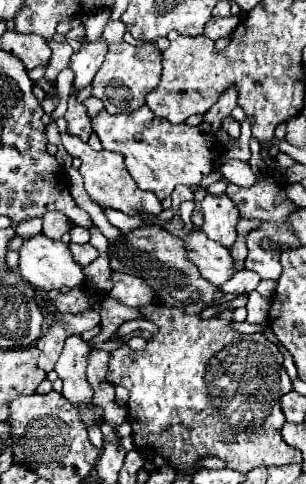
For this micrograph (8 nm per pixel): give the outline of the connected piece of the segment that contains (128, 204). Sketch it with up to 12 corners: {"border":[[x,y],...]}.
{"border":[[62,133],[82,161],[88,195],[126,215],[160,215],[154,193],[138,189],[114,151],[94,151]]}

